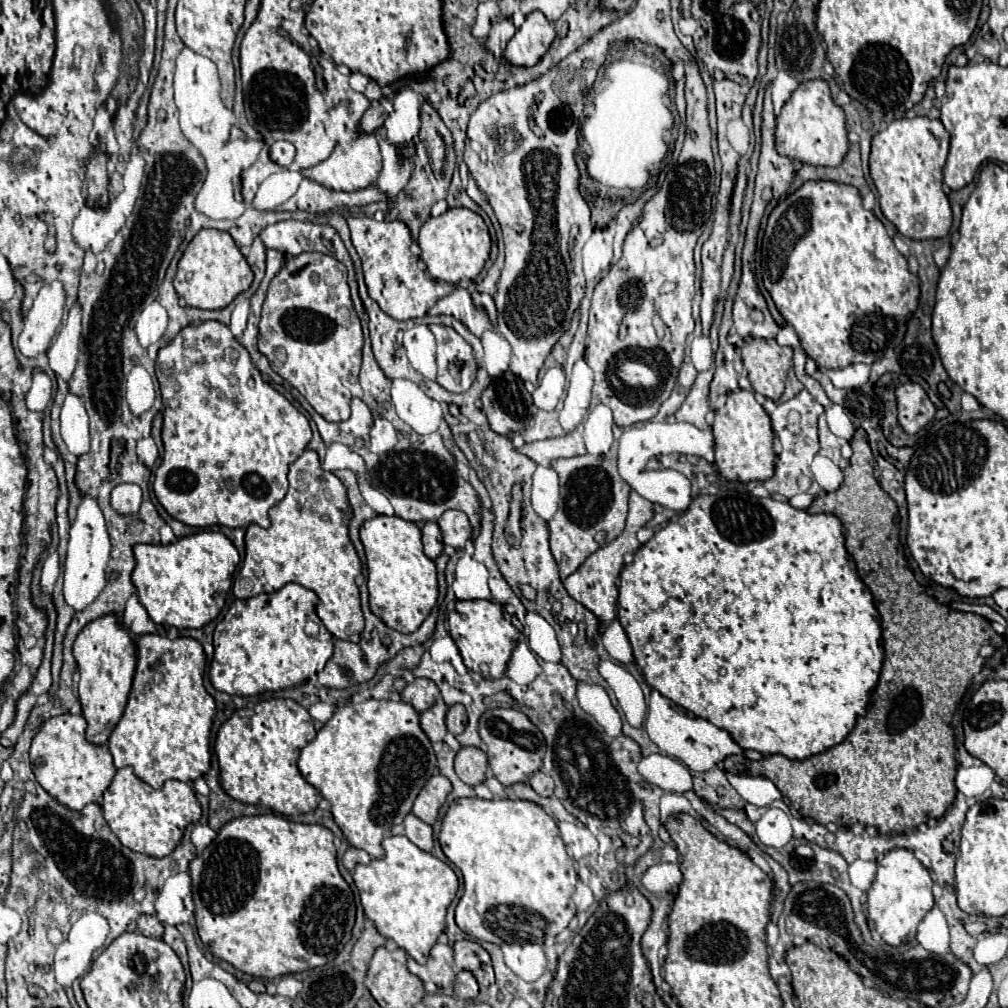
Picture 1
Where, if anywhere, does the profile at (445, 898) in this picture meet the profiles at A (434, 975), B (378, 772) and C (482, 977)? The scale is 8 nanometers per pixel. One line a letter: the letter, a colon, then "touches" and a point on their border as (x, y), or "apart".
A: touches (426, 958)
B: touches (383, 848)
C: apart

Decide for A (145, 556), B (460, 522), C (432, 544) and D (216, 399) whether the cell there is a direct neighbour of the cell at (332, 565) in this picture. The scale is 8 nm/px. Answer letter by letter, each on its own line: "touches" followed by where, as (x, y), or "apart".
A: touches (236, 573)
B: apart
C: apart
D: touches (281, 499)

